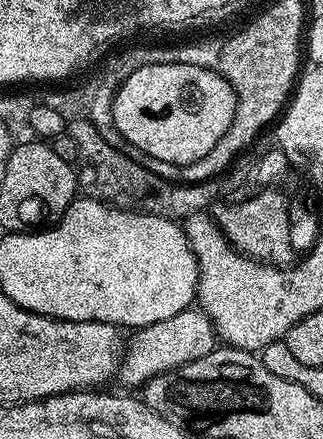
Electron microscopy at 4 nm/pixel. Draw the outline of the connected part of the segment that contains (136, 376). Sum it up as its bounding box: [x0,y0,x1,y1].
[118,309,218,388]

